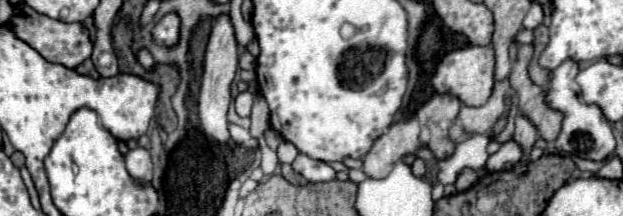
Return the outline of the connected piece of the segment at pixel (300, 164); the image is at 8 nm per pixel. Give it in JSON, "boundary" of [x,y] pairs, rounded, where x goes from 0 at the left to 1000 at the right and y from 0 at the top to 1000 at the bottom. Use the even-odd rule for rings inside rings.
{"boundary":[[[478,713],[475,741],[469,750],[469,778],[485,806],[494,843],[530,843],[539,824],[539,796],[530,759],[517,741],[504,741],[491,713]]]}

